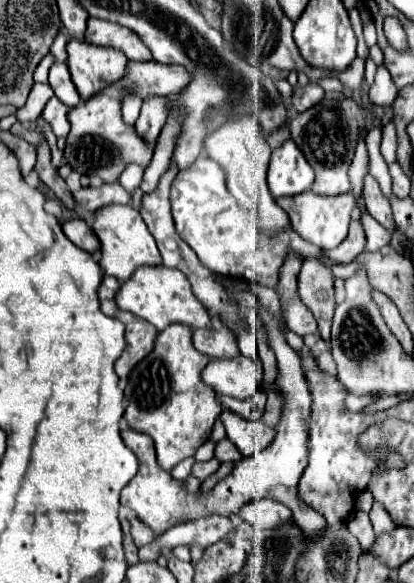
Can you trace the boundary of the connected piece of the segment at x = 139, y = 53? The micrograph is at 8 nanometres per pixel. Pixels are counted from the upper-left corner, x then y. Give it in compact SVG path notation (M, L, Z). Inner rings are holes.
M88 19L84 41L92 45L100 45L100 47L118 49L130 61L152 61L150 49L138 39L138 35L118 23L110 23L102 19Z

